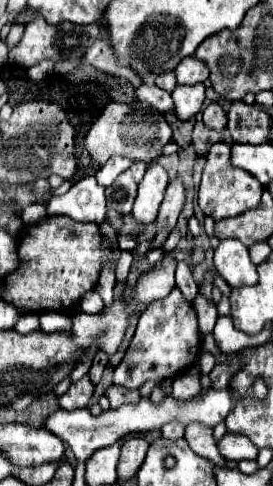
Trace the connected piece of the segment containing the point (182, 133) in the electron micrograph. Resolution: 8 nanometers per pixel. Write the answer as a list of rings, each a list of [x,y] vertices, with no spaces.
[[[174,110],[166,112],[164,116],[166,116],[166,120],[170,122],[170,126],[172,126],[172,130],[174,130],[174,142],[180,144],[182,148],[188,148],[188,146],[192,144],[192,128],[194,128],[194,120],[182,122],[182,120],[178,120],[178,116],[176,116]]]

